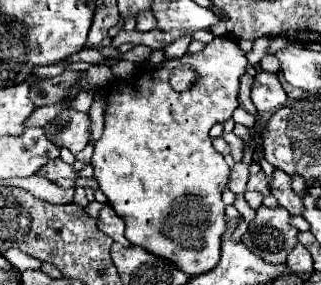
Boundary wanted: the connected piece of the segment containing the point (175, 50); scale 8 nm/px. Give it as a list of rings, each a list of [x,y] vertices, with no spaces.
[[[182,36],[173,43],[165,47],[163,50],[166,55],[166,60],[179,59],[187,53],[188,46],[192,38],[190,36]]]

